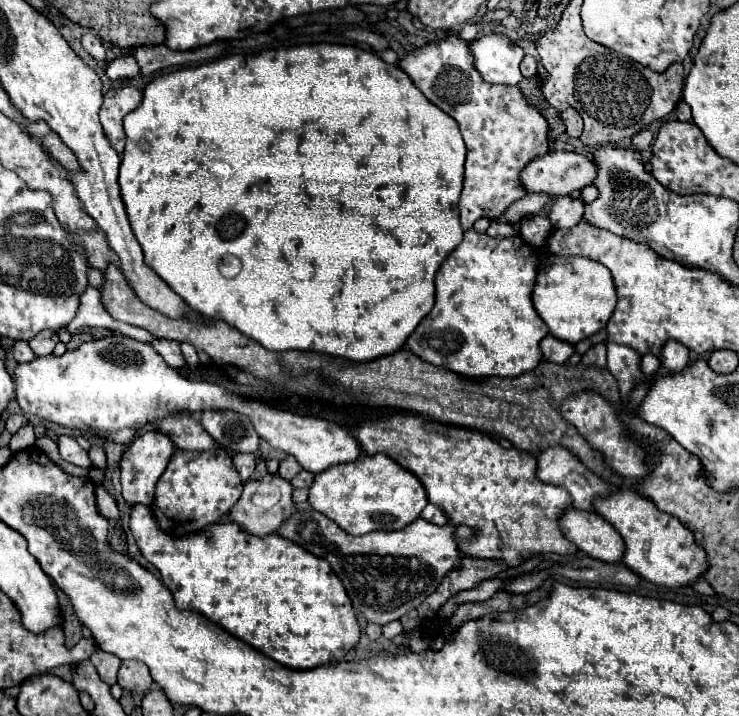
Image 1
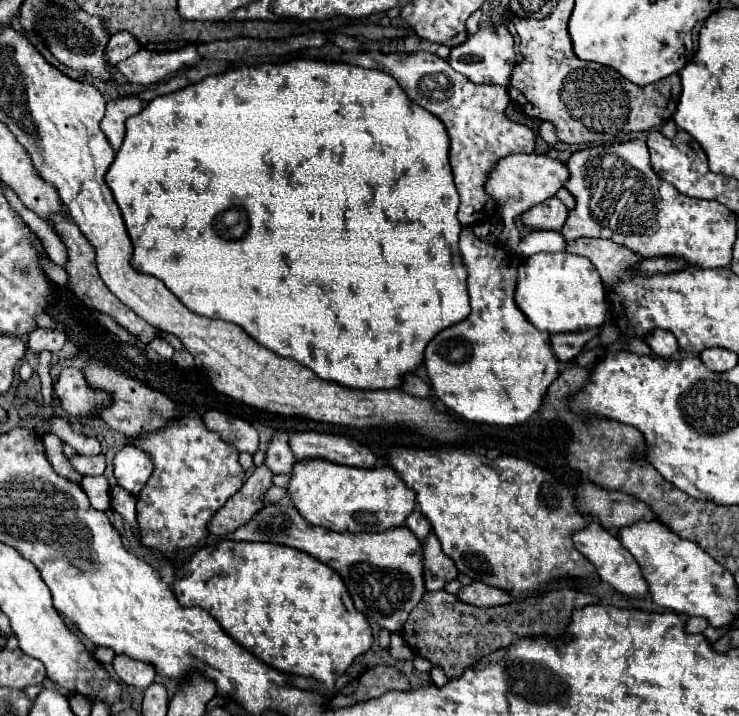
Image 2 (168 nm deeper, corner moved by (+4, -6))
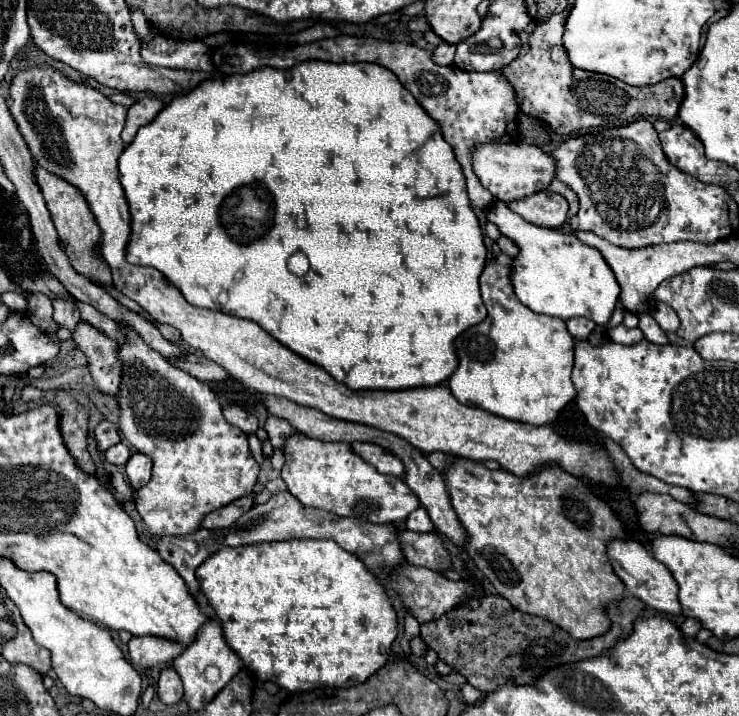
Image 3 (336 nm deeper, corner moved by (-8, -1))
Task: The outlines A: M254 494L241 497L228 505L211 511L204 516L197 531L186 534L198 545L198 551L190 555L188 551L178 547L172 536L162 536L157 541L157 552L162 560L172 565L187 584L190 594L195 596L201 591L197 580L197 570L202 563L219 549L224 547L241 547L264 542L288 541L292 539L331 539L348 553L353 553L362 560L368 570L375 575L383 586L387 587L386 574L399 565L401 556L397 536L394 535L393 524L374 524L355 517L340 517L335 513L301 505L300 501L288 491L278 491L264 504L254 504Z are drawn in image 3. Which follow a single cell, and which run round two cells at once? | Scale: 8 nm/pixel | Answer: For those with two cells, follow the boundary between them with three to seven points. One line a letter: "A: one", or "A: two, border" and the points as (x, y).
A: two, border (253, 503), (231, 525), (221, 528), (200, 528)

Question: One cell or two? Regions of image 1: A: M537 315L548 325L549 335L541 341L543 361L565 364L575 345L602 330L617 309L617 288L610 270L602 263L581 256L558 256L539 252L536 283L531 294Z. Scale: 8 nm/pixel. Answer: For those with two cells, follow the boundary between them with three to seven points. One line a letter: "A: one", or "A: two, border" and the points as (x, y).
A: two, border (549, 335), (554, 335), (565, 342), (575, 344)

